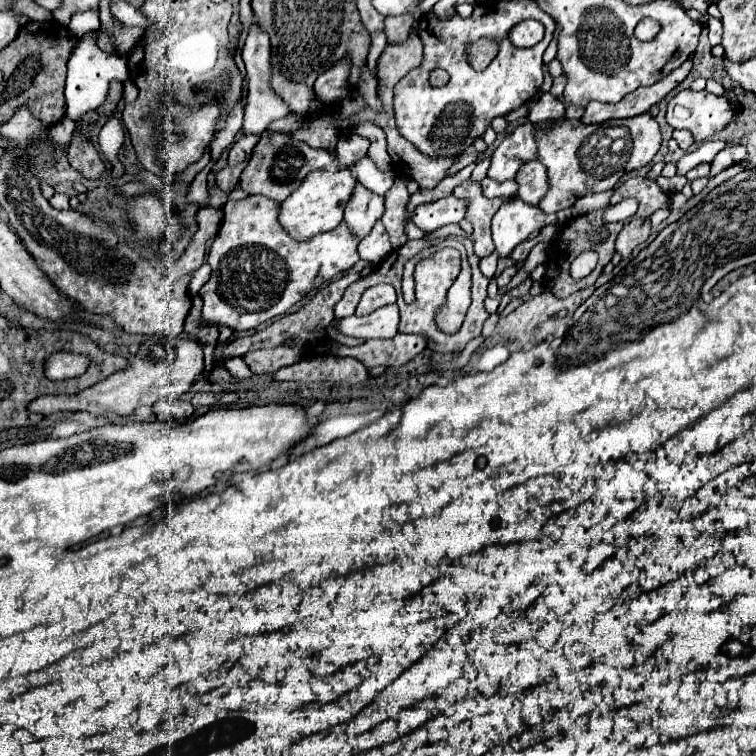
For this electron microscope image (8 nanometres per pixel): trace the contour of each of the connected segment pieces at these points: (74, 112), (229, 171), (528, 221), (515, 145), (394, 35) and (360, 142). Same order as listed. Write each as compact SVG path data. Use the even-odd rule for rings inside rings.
M87 32L79 44L75 46L71 58L69 58L69 74L67 74L67 86L65 86L65 98L67 98L67 116L71 120L77 120L89 110L95 110L103 104L107 96L107 88L111 80L125 82L129 78L129 66L127 58L117 54L105 54L95 44L95 32Z
M247 162L239 164L239 166L225 166L219 174L217 174L217 186L223 190L223 192L231 192L233 188L237 188L239 184L239 176L243 172Z
M505 200L499 212L493 216L493 242L501 256L509 256L511 250L529 238L531 232L541 230L547 224L555 224L555 213L541 212L537 206L523 204L523 200Z
M521 124L513 134L505 136L491 156L487 176L497 182L515 178L521 164L537 158L537 142L533 138L533 124Z
M410 14L401 16L388 16L385 18L385 34L388 44L400 44L409 35L409 30L414 22Z
M347 132L339 136L335 154L337 154L337 168L345 170L351 164L355 164L355 160L361 160L363 156L367 156L369 150L369 140L359 138L355 132Z

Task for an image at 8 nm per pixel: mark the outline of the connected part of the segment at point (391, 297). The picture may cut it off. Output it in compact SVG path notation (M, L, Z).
M391 284L371 286L363 292L363 298L361 298L361 302L356 308L355 315L360 317L369 315L382 306L395 303L396 300L397 294Z

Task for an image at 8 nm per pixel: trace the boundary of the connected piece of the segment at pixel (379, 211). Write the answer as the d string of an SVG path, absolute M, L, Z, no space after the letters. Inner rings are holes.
M357 182L355 192L351 194L351 200L345 208L345 222L357 238L363 238L371 232L373 224L383 216L383 210L383 196L367 192L367 188L363 188L363 184Z

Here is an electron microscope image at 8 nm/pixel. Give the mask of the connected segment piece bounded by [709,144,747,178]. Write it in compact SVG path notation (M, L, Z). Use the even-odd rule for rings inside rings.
M741 144L721 150L721 152L715 156L715 160L711 162L711 174L709 174L709 176L713 178L713 176L717 176L719 172L727 170L729 166L733 166L733 164L737 164L737 162L743 162L745 156L747 156L747 150L745 150L745 146L741 146Z

